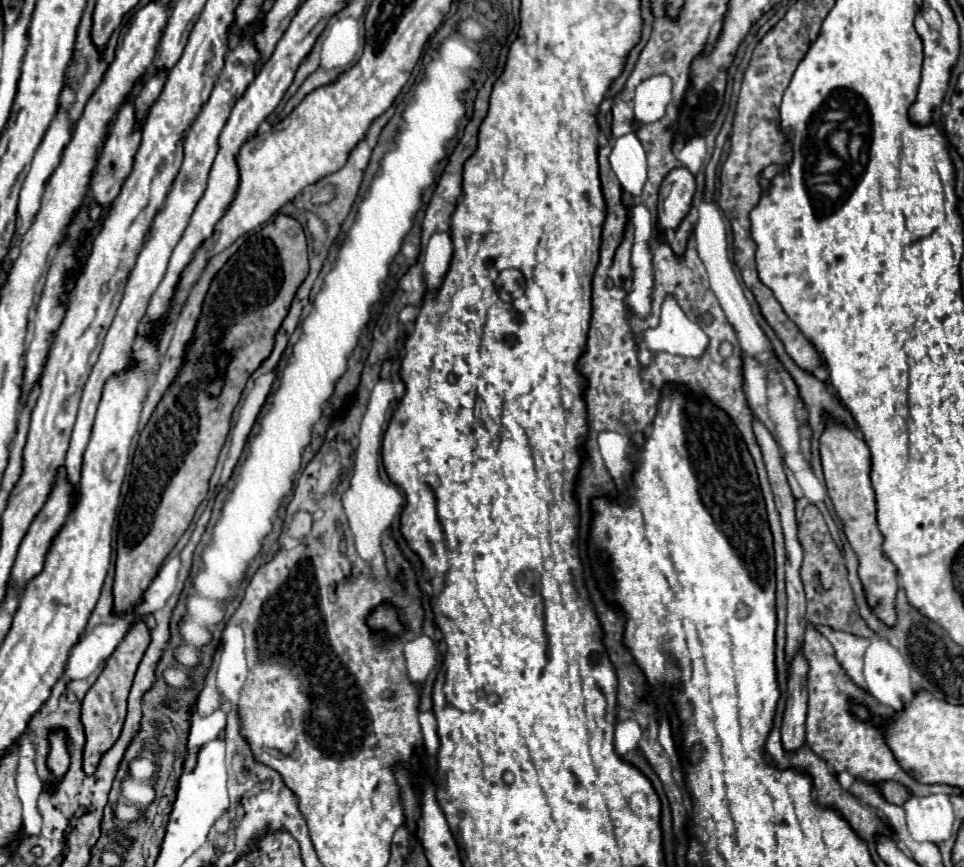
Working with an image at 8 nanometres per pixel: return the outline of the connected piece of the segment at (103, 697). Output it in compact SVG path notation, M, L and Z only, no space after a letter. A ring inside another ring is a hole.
M134 622L130 626L130 630L126 632L126 636L122 638L122 642L116 646L114 654L106 660L106 666L104 666L102 674L98 676L98 680L94 682L94 686L84 696L82 716L80 716L84 734L86 734L86 744L84 744L84 752L82 752L82 768L88 776L92 776L96 772L102 754L108 752L120 736L120 730L122 730L122 724L126 718L126 698L128 698L132 680L134 680L134 674L138 670L138 664L140 664L148 646L150 646L148 624Z

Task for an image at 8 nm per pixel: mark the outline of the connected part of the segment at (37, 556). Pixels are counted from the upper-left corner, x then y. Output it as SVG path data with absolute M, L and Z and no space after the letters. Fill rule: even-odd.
M60 468L60 480L56 482L56 488L52 490L52 496L48 496L44 508L40 510L40 516L36 516L36 520L32 522L32 528L28 528L28 536L24 536L20 548L18 548L18 556L16 556L16 564L12 568L12 576L10 576L10 590L16 594L22 594L26 584L36 578L46 562L46 554L52 546L52 540L58 536L60 528L66 524L66 518L70 514L68 508L68 488L64 488L64 468Z

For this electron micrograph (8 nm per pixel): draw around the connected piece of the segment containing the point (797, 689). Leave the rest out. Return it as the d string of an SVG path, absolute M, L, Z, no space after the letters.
M802 650L794 656L788 670L788 700L782 722L782 746L796 750L806 742L804 722L808 710L808 660Z

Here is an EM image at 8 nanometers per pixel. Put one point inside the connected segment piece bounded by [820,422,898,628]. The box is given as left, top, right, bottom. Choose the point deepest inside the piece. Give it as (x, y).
(846, 459)

